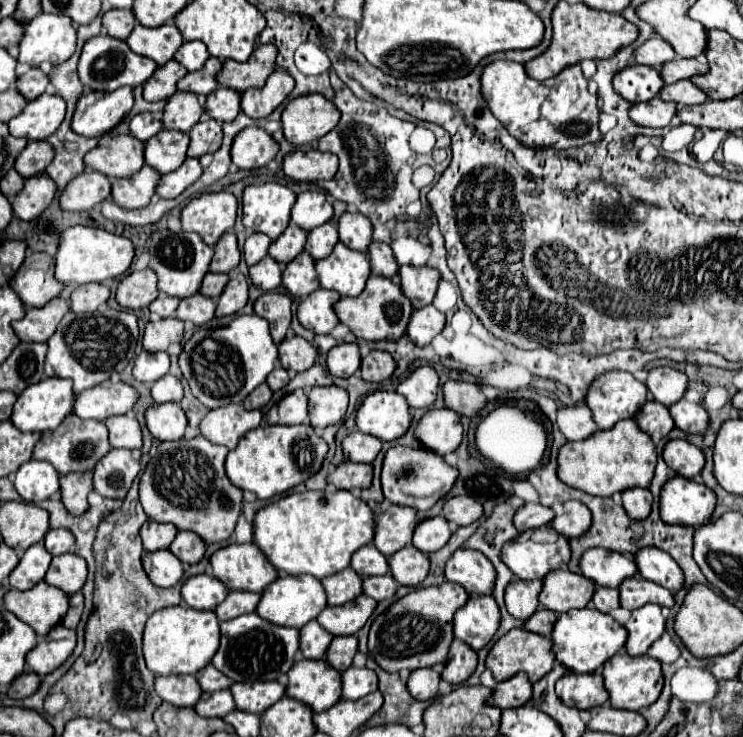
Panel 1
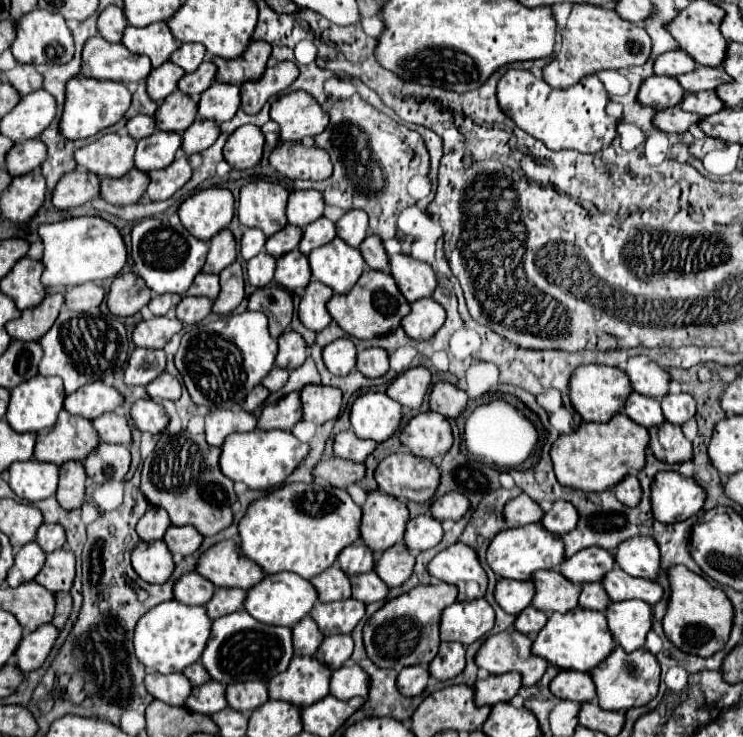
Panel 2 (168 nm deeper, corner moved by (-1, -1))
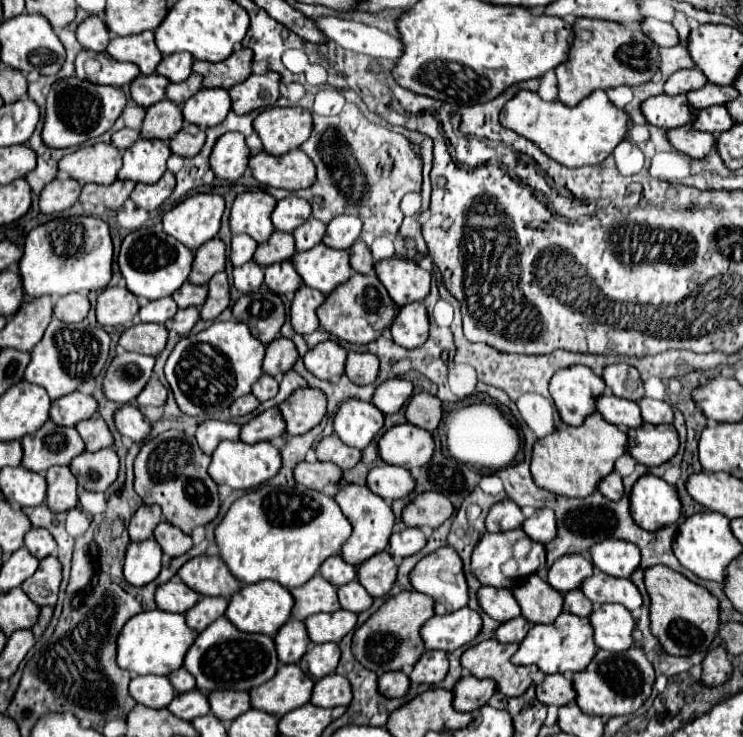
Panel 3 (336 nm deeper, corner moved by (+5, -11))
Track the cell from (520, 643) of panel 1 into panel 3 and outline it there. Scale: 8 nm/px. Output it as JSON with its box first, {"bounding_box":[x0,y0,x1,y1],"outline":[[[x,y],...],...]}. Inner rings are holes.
{"bounding_box":[461,639,537,697],"outline":[[[487,639],[475,647],[469,647],[461,659],[463,667],[473,677],[489,677],[495,679],[497,689],[507,697],[523,695],[531,681],[531,673],[537,667],[519,667],[511,663],[513,653],[517,651],[517,643],[497,643],[497,639]]]}

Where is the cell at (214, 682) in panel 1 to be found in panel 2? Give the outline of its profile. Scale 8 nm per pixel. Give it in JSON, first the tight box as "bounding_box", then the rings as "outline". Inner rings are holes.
{"bounding_box":[183,663,211,685],"outline":[[[193,663],[187,669],[183,669],[183,675],[191,681],[191,685],[203,685],[203,681],[209,681],[211,677],[207,675],[207,671],[203,669],[201,663]]]}

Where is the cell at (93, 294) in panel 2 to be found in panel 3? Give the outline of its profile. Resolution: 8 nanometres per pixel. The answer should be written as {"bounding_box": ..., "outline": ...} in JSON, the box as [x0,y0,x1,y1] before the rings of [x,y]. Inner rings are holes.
{"bounding_box":[53,293,89,323],"outline":[[[69,293],[61,297],[53,309],[53,315],[63,323],[79,323],[89,313],[89,299],[83,293]]]}

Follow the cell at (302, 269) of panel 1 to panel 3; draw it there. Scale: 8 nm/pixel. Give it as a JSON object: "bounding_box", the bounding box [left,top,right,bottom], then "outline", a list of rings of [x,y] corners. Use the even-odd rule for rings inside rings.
{"bounding_box":[265,261,303,295],"outline":[[[281,261],[265,267],[265,285],[277,295],[287,295],[295,293],[303,285],[303,279],[291,261]]]}

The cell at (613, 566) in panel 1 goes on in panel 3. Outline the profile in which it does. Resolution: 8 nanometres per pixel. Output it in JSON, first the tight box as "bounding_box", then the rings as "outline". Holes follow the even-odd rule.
{"bounding_box":[549,555,593,593],"outline":[[[565,555],[557,559],[549,569],[549,585],[559,593],[569,593],[579,589],[581,583],[593,575],[593,563],[583,555]]]}

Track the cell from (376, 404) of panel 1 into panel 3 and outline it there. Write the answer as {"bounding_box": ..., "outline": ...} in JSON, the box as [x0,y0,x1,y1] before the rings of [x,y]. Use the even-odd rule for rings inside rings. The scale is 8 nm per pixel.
{"bounding_box":[335,399,385,449],"outline":[[[349,399],[335,415],[335,433],[343,443],[355,449],[365,449],[383,429],[385,415],[371,403]]]}

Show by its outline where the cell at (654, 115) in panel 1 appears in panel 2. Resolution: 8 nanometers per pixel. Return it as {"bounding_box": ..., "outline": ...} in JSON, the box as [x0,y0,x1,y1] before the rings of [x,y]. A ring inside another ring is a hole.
{"bounding_box":[655,107,701,135],"outline":[[[681,107],[675,109],[667,109],[667,111],[659,111],[655,115],[655,127],[659,127],[665,133],[677,133],[683,135],[689,131],[691,125],[697,125],[701,121],[699,115],[691,115],[687,111],[683,111]]]}

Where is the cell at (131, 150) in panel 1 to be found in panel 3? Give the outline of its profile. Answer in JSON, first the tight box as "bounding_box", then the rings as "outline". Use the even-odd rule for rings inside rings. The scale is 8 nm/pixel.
{"bounding_box":[59,143,121,185],"outline":[[[111,143],[79,147],[59,161],[59,171],[79,183],[109,185],[121,169],[121,151]]]}

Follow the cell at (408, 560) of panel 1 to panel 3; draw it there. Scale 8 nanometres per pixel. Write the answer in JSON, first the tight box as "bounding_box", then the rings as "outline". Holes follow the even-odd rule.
{"bounding_box":[357,551,397,597],"outline":[[[381,551],[357,567],[357,579],[371,597],[385,597],[397,579],[397,565],[387,551]]]}

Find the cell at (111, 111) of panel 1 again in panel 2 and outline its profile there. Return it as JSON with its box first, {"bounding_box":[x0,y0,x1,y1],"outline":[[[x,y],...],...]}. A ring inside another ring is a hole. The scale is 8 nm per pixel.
{"bounding_box":[59,73,131,139],"outline":[[[79,73],[65,87],[65,109],[59,121],[59,133],[65,139],[87,139],[105,127],[115,125],[131,105],[129,89],[119,81],[97,81]]]}

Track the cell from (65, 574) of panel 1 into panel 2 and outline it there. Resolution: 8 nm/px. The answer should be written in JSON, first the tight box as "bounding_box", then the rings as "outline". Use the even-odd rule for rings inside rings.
{"bounding_box":[35,549,75,593],"outline":[[[59,549],[55,553],[47,553],[47,561],[43,569],[37,573],[35,581],[49,589],[51,593],[69,591],[75,577],[75,555],[69,549]]]}

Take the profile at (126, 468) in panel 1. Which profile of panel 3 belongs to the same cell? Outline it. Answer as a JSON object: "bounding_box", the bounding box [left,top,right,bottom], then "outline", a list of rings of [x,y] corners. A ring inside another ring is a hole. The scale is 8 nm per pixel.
{"bounding_box":[69,447,119,491],"outline":[[[111,447],[95,453],[85,451],[71,461],[69,469],[77,477],[79,487],[87,491],[105,491],[117,479],[119,457]]]}

